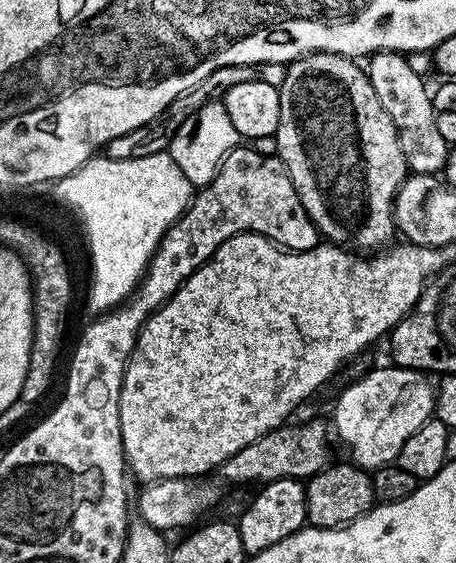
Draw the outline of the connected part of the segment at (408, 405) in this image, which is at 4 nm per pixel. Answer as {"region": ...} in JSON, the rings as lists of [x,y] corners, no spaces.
{"region":[[[387,365],[361,377],[357,383],[352,383],[336,399],[336,408],[332,411],[331,426],[334,435],[344,442],[349,451],[351,462],[365,469],[375,469],[395,464],[402,445],[413,433],[418,433],[428,419],[433,418],[436,409],[437,388],[427,374],[422,371],[411,371],[408,367]]]}

